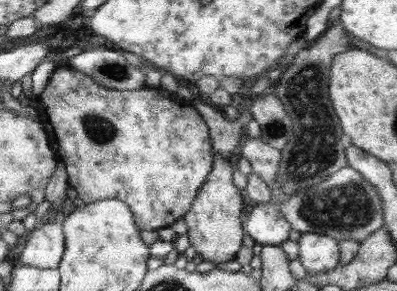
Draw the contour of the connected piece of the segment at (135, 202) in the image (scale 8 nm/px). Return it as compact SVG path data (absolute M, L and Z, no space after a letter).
M55 66L53 74L42 93L37 96L37 108L40 122L45 127L45 133L49 136L54 154L65 164L68 174L68 184L75 188L78 194L78 202L91 203L106 198L116 198L125 201L133 211L133 218L140 230L158 230L169 227L173 222L182 218L195 200L198 190L206 181L207 175L213 166L212 144L209 137L208 126L202 116L195 110L190 102L177 98L177 93L170 93L163 88L140 88L139 90L115 90L101 86L94 78L79 72L69 66Z

